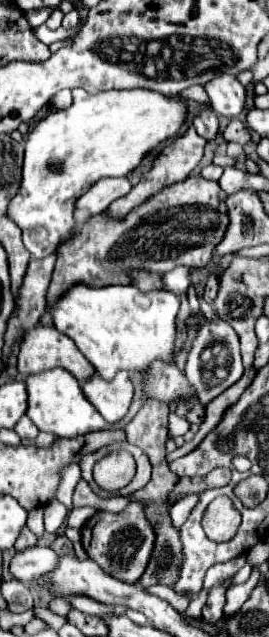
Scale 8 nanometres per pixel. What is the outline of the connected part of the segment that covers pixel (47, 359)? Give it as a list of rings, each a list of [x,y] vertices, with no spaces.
[[[38,325],[22,341],[22,351],[18,355],[18,371],[28,373],[28,375],[36,375],[36,373],[42,373],[42,371],[48,371],[48,369],[54,369],[54,367],[70,371],[80,383],[88,381],[96,373],[94,365],[78,351],[78,347],[74,345],[74,341],[70,337],[62,335],[58,329]]]

